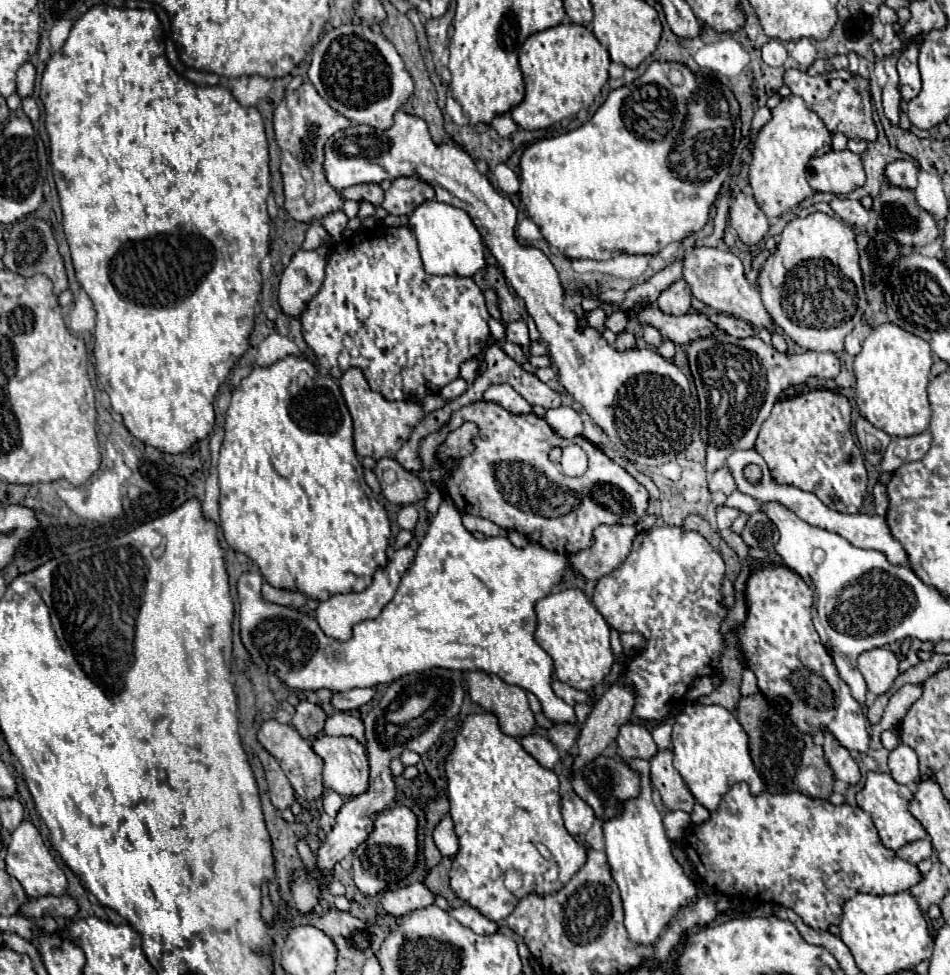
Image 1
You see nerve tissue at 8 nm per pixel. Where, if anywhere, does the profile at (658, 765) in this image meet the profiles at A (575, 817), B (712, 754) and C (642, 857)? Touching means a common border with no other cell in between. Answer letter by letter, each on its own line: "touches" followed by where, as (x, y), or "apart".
A: apart
B: touches (681, 777)
C: touches (650, 778)

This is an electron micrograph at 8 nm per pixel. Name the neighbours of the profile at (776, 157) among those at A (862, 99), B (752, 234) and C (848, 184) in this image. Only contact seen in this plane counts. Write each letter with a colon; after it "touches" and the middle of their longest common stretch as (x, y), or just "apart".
A: touches (813, 112)
B: touches (759, 207)
C: touches (806, 168)

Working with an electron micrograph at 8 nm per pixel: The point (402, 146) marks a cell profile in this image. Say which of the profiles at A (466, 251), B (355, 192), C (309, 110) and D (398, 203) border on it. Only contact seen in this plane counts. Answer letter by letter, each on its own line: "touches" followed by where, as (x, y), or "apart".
A: touches (467, 214)
B: touches (359, 184)
C: touches (323, 158)
D: touches (420, 177)

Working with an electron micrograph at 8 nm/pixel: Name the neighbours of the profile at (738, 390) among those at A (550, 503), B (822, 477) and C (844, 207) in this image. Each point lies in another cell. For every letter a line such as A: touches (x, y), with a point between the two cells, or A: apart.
A: apart
B: touches (764, 420)
C: apart

